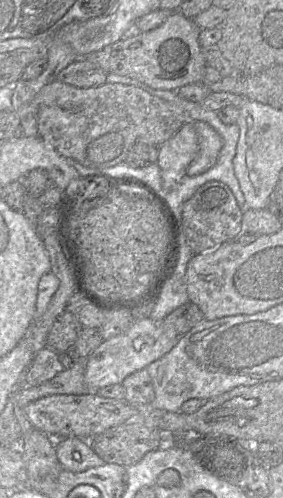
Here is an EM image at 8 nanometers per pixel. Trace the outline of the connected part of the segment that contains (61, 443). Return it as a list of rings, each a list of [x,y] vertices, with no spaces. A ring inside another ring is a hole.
[[[79,438],[56,439],[56,455],[59,463],[73,473],[103,466],[105,462],[94,452],[88,440]]]

